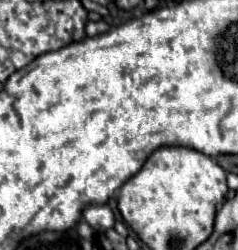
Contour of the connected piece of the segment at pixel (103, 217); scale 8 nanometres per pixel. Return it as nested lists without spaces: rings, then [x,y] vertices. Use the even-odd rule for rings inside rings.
[[[86,205],[82,211],[82,219],[94,229],[94,231],[106,231],[114,227],[114,213],[108,205]]]

